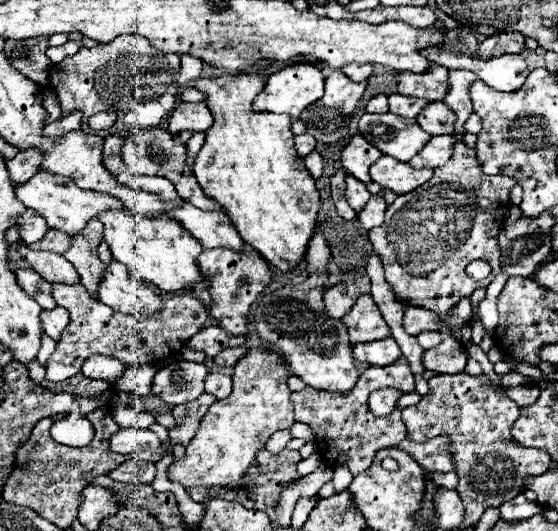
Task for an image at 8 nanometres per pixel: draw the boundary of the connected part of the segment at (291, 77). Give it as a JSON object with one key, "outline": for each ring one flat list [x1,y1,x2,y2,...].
{"outline":[[299,63,299,65,291,65,285,67,277,73,273,73,267,83,265,89,255,97,253,101,253,111,269,111,269,113,287,113,291,119,299,119,299,115,313,105,315,101,319,101,323,97,323,73,319,65,313,63]]}

